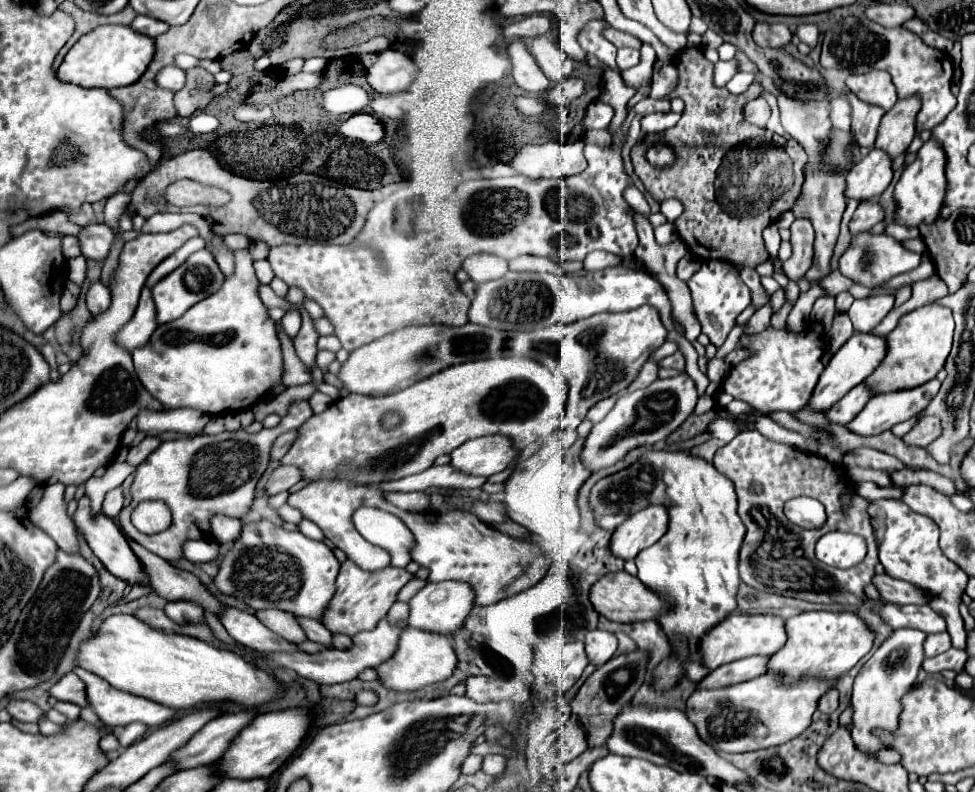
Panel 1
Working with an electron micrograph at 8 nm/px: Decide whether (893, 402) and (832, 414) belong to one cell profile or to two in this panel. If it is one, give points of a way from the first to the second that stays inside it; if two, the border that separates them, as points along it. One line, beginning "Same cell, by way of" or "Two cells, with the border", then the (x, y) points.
Two cells, with the border (846, 426), (865, 407), (871, 397)

